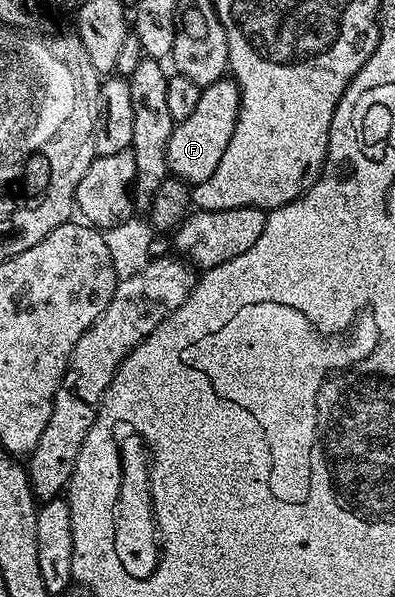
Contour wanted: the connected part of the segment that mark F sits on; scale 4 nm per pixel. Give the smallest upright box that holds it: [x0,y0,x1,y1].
[167,77,241,184]

